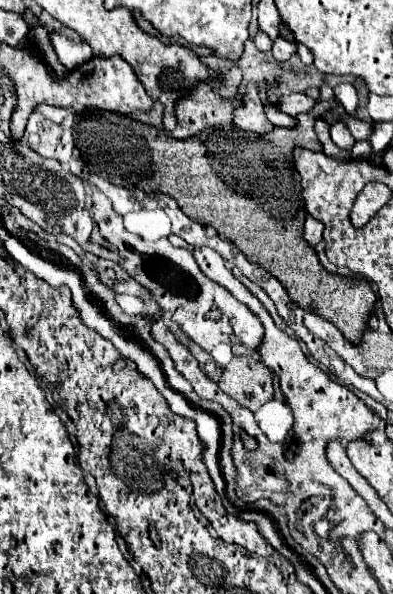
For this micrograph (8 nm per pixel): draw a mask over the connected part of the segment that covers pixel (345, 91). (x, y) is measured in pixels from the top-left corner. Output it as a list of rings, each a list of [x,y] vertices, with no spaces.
[[[338,84],[334,86],[334,94],[336,98],[340,100],[340,104],[344,106],[346,114],[356,114],[356,108],[358,108],[358,94],[356,94],[356,88],[352,84]]]

